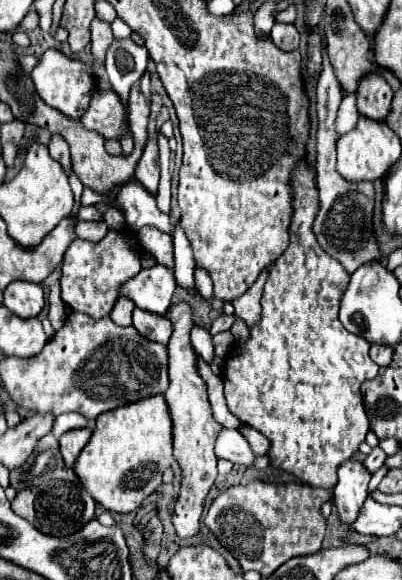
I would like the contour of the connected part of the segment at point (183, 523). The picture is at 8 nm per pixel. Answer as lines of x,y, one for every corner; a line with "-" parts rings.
186,301
178,303
170,307
168,317
174,325
174,333
168,343
170,387
164,393
164,397
174,421
174,457
182,467
182,483
180,483
180,493
176,499
172,523
176,527
176,535
188,539
198,533
198,521
204,509
204,499
218,475
218,467
216,467
218,457
214,453
214,443
216,443
216,433
220,433
220,429
224,427
212,415
212,405
208,401
208,387
198,373
198,355
190,341
190,331
192,327
196,327
192,307

